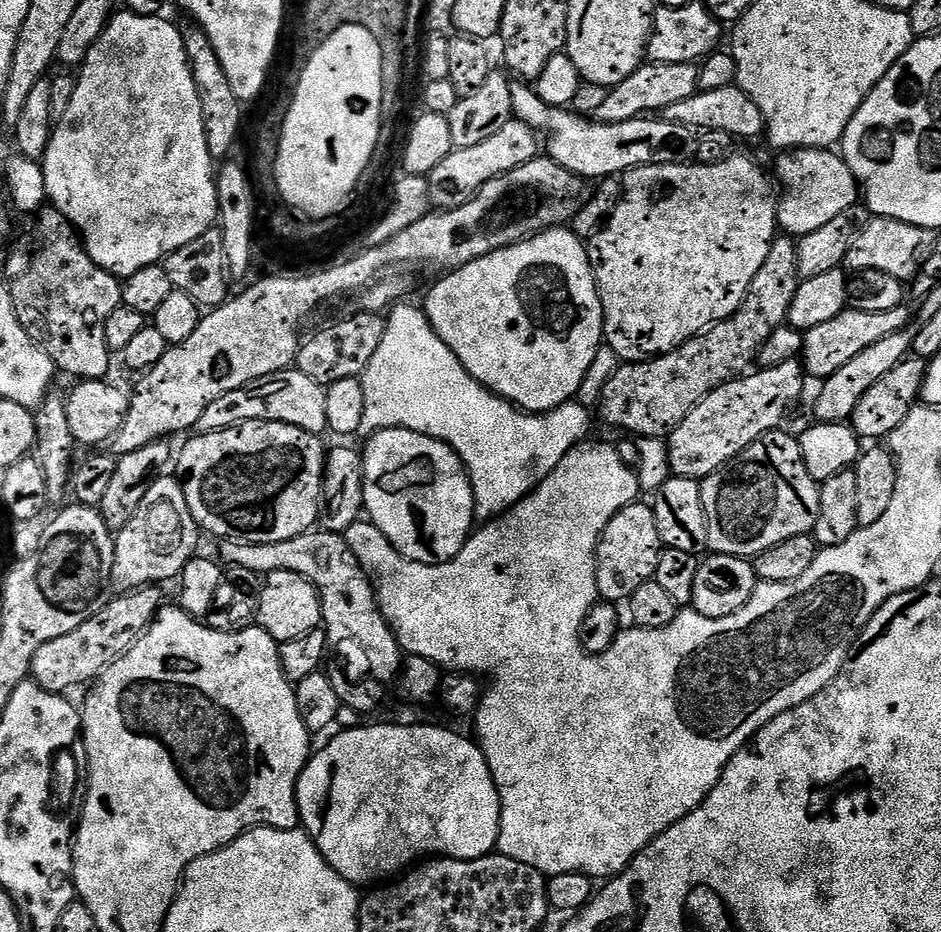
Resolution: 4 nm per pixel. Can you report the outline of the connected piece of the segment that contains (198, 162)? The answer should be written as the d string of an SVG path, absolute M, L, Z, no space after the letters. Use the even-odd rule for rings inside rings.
M127 10L117 11L113 15L106 30L98 38L98 42L94 42L94 46L88 51L84 63L79 65L74 98L66 102L66 107L55 125L52 141L49 142L42 157L44 181L48 191L47 199L51 207L57 208L76 227L94 262L117 278L127 278L146 266L159 264L167 260L170 254L174 254L174 250L182 250L182 246L190 246L194 238L202 238L202 234L206 234L214 227L220 214L220 203L216 193L217 173L214 168L212 172L214 158L208 152L204 111L196 89L196 79L186 54L184 33L179 27L176 29L170 21L163 20L164 18L160 14L139 16L137 12Z

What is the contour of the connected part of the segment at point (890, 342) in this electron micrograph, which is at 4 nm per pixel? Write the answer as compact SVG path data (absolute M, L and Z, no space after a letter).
M911 327L904 328L901 332L890 334L886 338L881 338L879 342L874 342L874 346L866 346L858 358L850 358L842 370L838 370L832 376L823 381L820 388L820 397L816 400L817 421L825 424L835 424L844 422L852 415L852 411L858 406L862 394L882 378L882 374L890 374L894 366L898 366L913 351L916 342L916 332Z

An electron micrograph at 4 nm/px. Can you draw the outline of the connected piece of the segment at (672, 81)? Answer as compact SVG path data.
M657 60L641 64L630 78L621 84L615 84L609 91L606 102L598 106L595 119L604 122L624 122L645 114L660 114L674 102L682 102L682 98L690 98L700 88L701 69L696 64L678 62L658 62Z

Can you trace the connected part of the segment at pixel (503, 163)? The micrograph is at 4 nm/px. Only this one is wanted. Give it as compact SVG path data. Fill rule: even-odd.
M513 118L510 122L506 122L506 126L502 126L502 130L495 132L491 138L485 138L483 142L478 142L478 146L453 148L452 152L446 158L442 158L442 162L438 162L438 166L434 166L434 170L428 173L426 177L428 182L429 201L440 210L445 208L457 208L465 204L471 196L478 194L478 190L486 182L498 178L502 174L506 174L510 170L514 170L526 162L537 159L537 157L541 155L541 152L541 133L533 128L532 125Z

